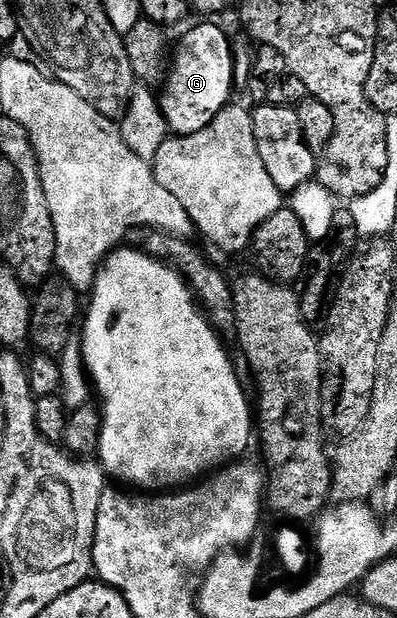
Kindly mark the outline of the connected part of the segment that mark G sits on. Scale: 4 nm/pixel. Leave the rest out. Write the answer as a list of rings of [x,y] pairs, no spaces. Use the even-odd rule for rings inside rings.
[[[214,21],[194,27],[179,43],[172,55],[172,66],[164,80],[166,92],[161,92],[160,106],[167,128],[175,136],[200,133],[231,102],[230,90],[235,90],[234,49],[229,39]]]

